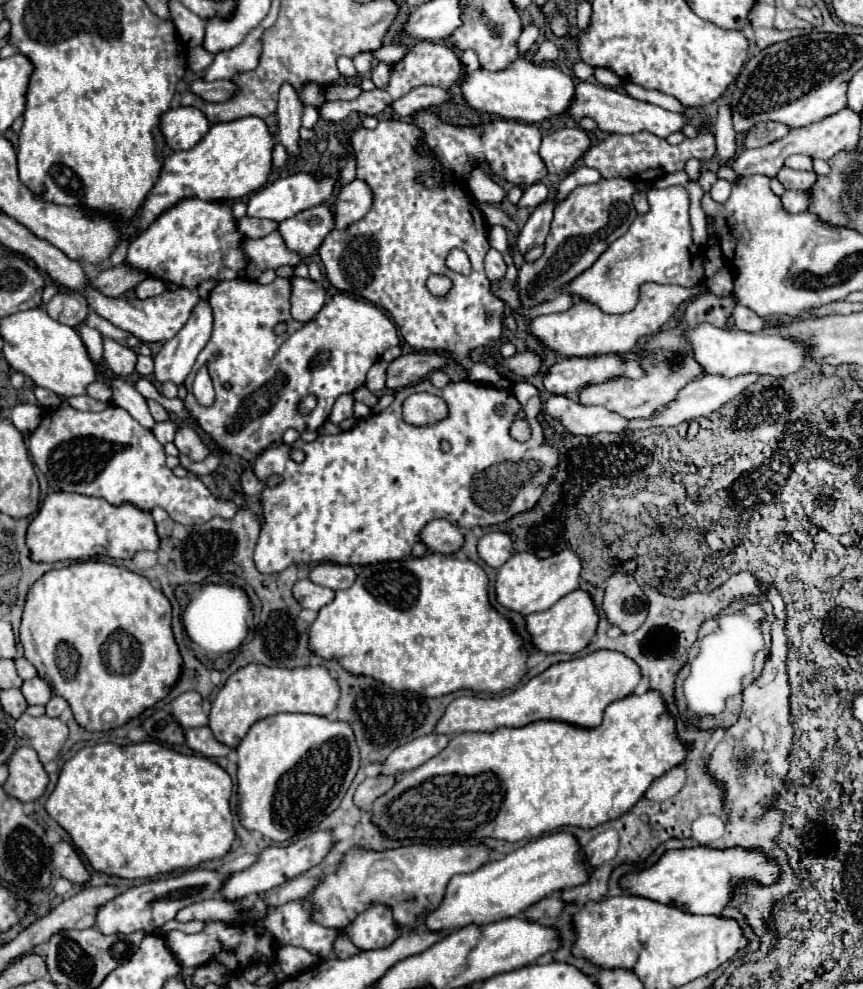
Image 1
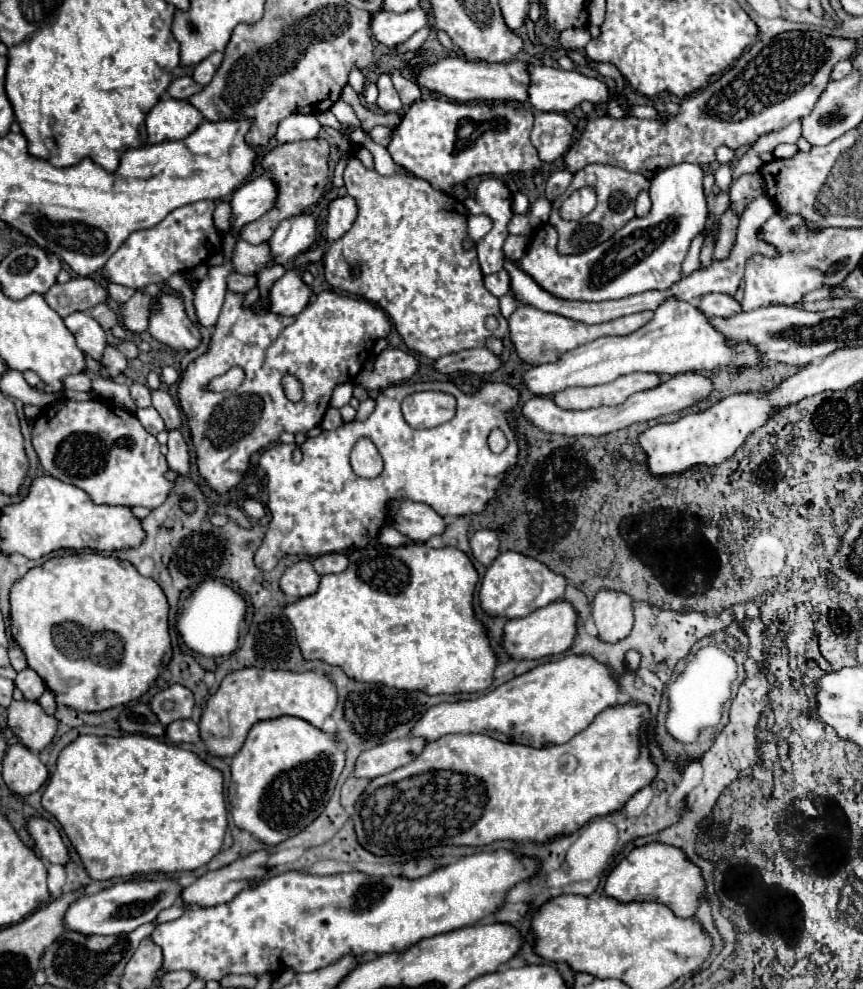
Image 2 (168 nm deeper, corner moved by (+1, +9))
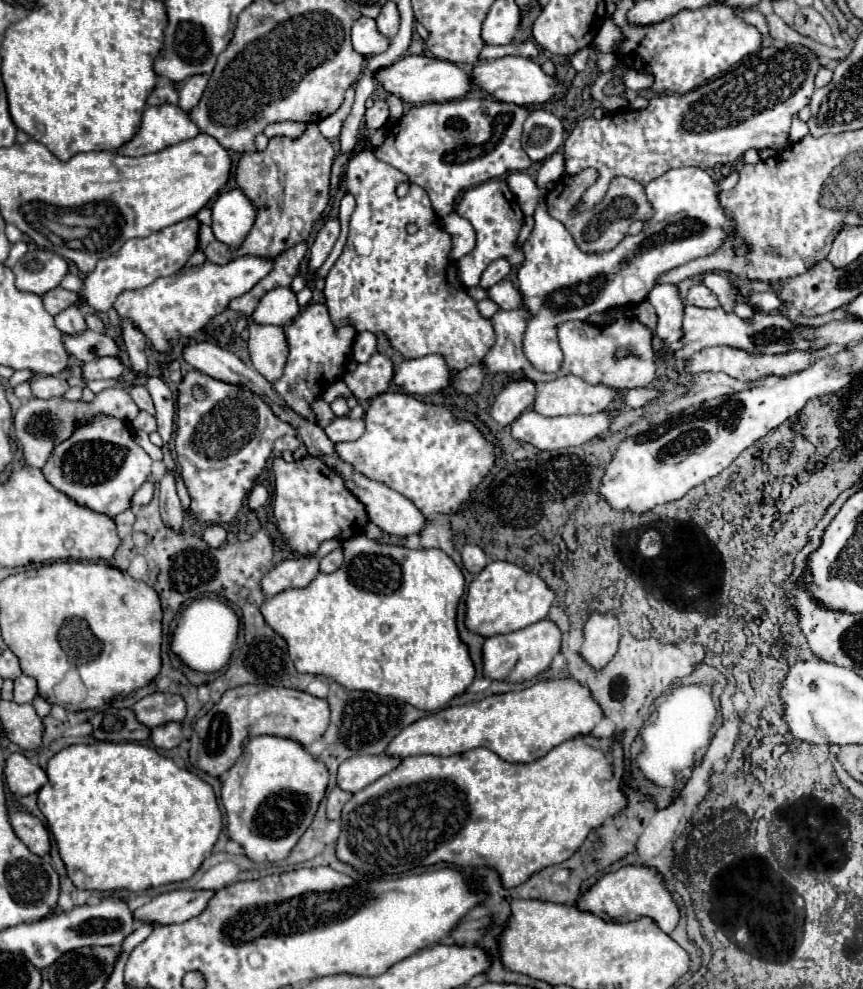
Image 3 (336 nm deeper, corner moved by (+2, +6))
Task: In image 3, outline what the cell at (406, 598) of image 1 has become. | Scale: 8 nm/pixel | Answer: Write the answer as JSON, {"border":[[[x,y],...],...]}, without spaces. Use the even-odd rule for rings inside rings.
{"border":[[[366,534],[354,536],[350,540],[346,540],[342,544],[344,550],[344,564],[342,568],[338,568],[332,574],[318,574],[306,588],[292,588],[292,590],[284,590],[280,594],[276,594],[274,598],[266,600],[262,604],[262,614],[264,620],[276,630],[280,632],[280,636],[284,636],[286,644],[288,644],[288,652],[292,656],[292,662],[296,664],[298,672],[308,672],[308,674],[322,674],[326,678],[332,678],[334,682],[342,684],[348,690],[366,690],[366,692],[376,692],[380,696],[392,696],[398,700],[404,700],[420,710],[432,712],[432,710],[440,710],[444,708],[450,700],[454,700],[456,696],[462,696],[466,692],[466,688],[474,682],[476,676],[476,668],[474,662],[470,658],[468,646],[460,640],[458,636],[458,628],[456,628],[456,610],[458,610],[458,602],[464,594],[464,574],[462,570],[456,566],[456,562],[444,552],[444,550],[410,550],[406,546],[394,546],[394,544],[382,544],[376,540],[366,538]]]}

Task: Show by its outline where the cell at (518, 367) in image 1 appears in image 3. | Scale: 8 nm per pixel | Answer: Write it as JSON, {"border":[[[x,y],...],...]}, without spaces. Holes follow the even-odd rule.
{"border":[[[430,354],[416,360],[402,360],[396,366],[394,384],[402,386],[408,394],[432,394],[448,390],[458,372],[446,364],[446,358],[440,354]]]}

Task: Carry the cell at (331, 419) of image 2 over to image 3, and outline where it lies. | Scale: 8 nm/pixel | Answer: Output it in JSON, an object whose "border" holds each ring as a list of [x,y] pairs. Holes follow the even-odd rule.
{"border":[[[334,418],[326,428],[326,436],[332,442],[348,442],[348,440],[358,440],[364,432],[364,420],[352,420],[352,418]]]}

